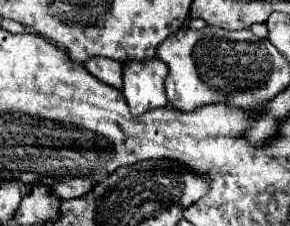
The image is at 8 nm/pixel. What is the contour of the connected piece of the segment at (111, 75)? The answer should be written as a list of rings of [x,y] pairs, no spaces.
[[[97,57],[97,59],[89,59],[89,63],[85,63],[85,67],[97,79],[121,89],[121,63],[117,63],[113,59]]]

